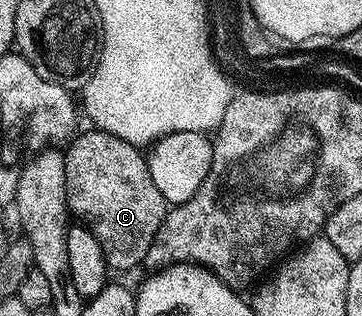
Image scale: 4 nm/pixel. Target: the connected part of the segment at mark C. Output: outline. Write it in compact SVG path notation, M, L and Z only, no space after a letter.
M89 128L86 134L78 133L68 143L67 149L69 151L63 159L65 198L69 201L69 209L75 215L76 221L84 224L95 236L95 240L99 240L105 265L110 271L133 270L136 266L140 267L147 256L147 248L151 248L167 213L163 192L159 192L159 188L155 188L155 180L151 180L146 155L127 140L119 140L119 136L96 128Z

